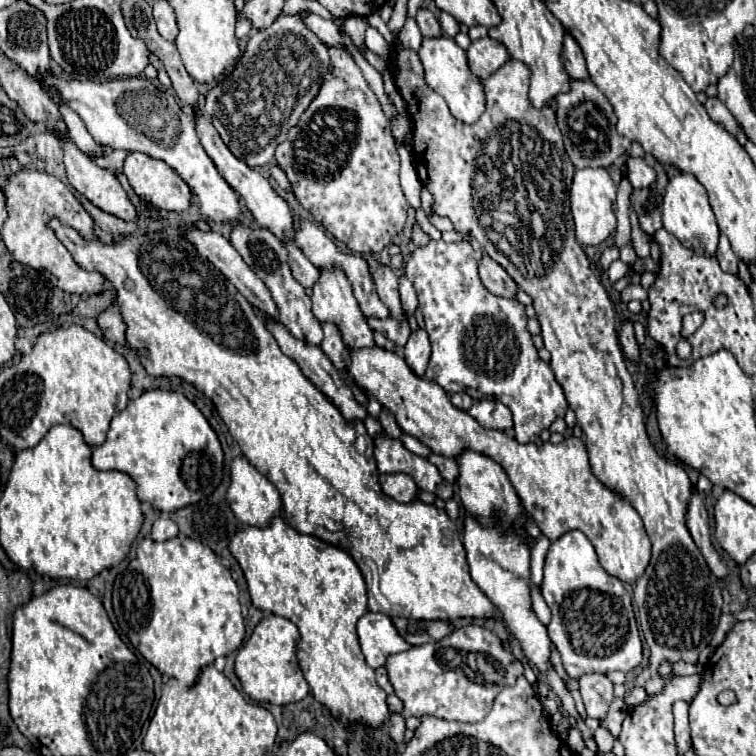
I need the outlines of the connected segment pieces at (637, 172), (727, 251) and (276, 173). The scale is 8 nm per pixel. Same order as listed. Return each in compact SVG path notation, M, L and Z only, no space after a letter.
M629 158L627 162L627 174L635 188L645 188L655 182L655 170L647 166L643 158Z
M721 234L721 238L719 238L717 260L719 260L719 264L721 264L721 270L723 270L723 272L737 274L737 264L739 264L739 260L737 260L737 256L733 254L731 244L729 244L729 240L727 240L727 236L725 236L725 234Z
M273 164L273 166L269 168L269 176L271 176L271 178L273 178L273 180L275 180L275 182L277 182L277 184L283 188L283 190L291 192L291 184L287 182L287 176L283 174L283 170L281 170L279 166L275 166L275 164Z

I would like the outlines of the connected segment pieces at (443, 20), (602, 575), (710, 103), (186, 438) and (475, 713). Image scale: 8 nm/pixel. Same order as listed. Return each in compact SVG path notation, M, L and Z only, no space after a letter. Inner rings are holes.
M441 12L441 16L439 16L439 24L441 24L443 32L445 32L447 36L451 36L451 38L459 32L459 22L457 22L451 14L447 14L447 12Z
M571 530L551 542L545 558L545 578L541 590L553 612L549 636L555 642L563 666L571 678L593 672L633 670L643 660L631 594L623 582L607 574L595 554L593 544L581 530Z
M717 96L709 98L709 100L705 102L705 108L707 108L709 116L711 116L715 122L723 124L731 134L735 134L735 136L739 138L739 142L741 142L741 144L745 144L745 136L743 136L743 134L741 134L741 130L737 128L733 114L727 110L727 106L723 106L723 104L721 104L721 100L719 100Z
M159 388L131 400L131 404L111 420L107 440L93 448L93 466L97 470L119 470L129 474L137 482L139 498L151 502L157 510L167 514L211 496L223 480L223 458L219 438L201 410L181 392Z
M477 624L463 626L435 644L413 646L407 652L393 654L387 658L385 668L389 672L389 680L395 688L395 694L405 704L405 708L401 712L405 718L409 718L409 716L417 716L417 718L435 716L435 718L457 720L457 722L481 722L489 714L499 690L513 686L515 680L523 674L523 664L511 652L507 652L503 648L501 640L493 632L489 632L487 628L477 626Z

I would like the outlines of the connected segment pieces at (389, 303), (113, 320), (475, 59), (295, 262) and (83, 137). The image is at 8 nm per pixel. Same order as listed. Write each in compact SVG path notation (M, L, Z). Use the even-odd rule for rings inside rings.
M379 266L373 272L373 282L375 282L375 288L377 288L379 298L389 308L391 318L403 322L403 320L407 320L407 312L403 312L403 306L401 306L399 282L397 280L399 280L397 272L393 272L389 266Z
M109 308L99 316L99 328L103 336L115 344L125 344L125 328L123 326L123 316L119 314L117 308Z
M487 36L471 44L471 48L467 50L467 58L469 58L471 72L481 80L485 80L509 60L509 52L503 46L503 42L497 42Z
M287 242L285 246L287 246L287 250L289 250L289 266L291 266L293 276L295 276L305 288L311 288L311 286L317 282L317 278L319 278L319 268L313 266L313 264L307 260L307 256L305 256L295 244Z
M59 104L61 108L61 114L63 114L63 120L65 120L65 124L67 124L67 128L69 128L69 138L85 152L85 154L89 154L89 156L95 156L95 154L101 154L101 146L91 138L91 134L85 130L85 126L83 126L83 122L81 122L81 118L75 114L75 112L71 112L65 104Z

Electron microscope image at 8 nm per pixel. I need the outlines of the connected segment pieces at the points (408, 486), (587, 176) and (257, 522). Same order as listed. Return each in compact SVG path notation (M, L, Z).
M381 474L379 482L381 482L383 492L397 502L409 504L409 502L417 500L419 488L415 486L415 480L407 474Z
M583 168L577 170L573 176L573 186L571 186L571 214L575 220L575 234L577 240L585 246L597 246L603 240L607 240L611 236L611 232L615 230L615 182L611 180L609 172L605 168Z
M243 456L233 460L227 502L233 514L247 526L269 526L275 514L283 516L283 502L277 488Z

